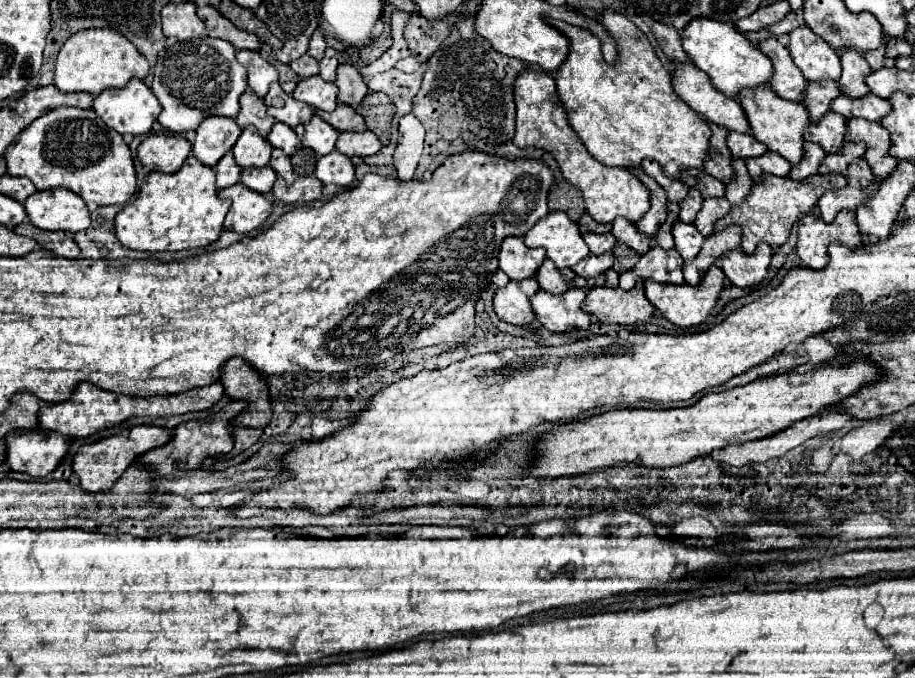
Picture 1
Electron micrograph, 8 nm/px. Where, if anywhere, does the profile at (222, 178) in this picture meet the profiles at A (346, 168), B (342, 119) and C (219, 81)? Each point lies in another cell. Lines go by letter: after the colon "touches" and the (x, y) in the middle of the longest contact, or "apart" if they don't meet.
A: apart
B: apart
C: apart

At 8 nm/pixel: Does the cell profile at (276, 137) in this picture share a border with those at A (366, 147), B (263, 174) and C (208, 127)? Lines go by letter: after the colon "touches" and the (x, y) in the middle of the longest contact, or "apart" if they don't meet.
A: apart
B: apart
C: apart

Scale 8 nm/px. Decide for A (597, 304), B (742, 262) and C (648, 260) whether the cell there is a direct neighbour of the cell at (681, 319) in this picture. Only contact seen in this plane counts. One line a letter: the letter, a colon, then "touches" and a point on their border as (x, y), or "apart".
A: touches (647, 297)
B: touches (721, 269)
C: touches (664, 283)

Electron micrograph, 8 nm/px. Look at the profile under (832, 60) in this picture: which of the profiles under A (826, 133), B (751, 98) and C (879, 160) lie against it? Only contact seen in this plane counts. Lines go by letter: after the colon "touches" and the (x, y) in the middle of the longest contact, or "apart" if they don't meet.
A: apart
B: apart
C: apart

